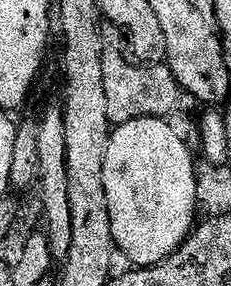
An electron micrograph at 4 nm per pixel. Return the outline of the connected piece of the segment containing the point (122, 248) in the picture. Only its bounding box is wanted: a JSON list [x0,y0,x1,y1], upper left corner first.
[106,118,198,268]

